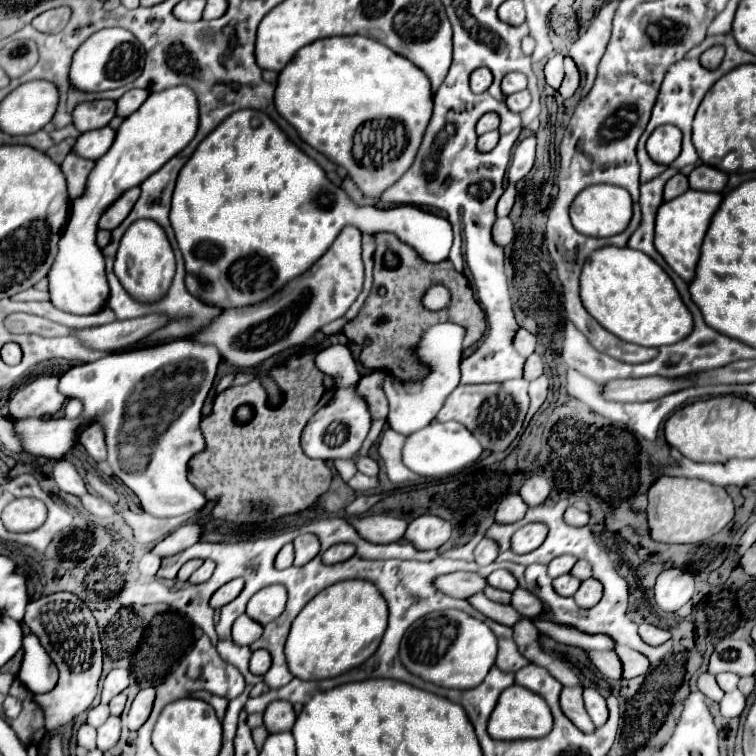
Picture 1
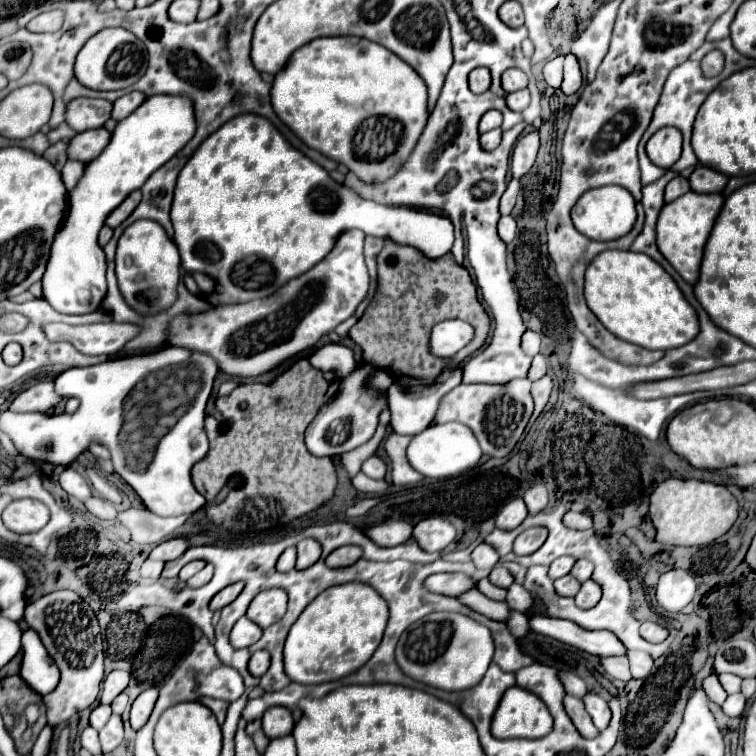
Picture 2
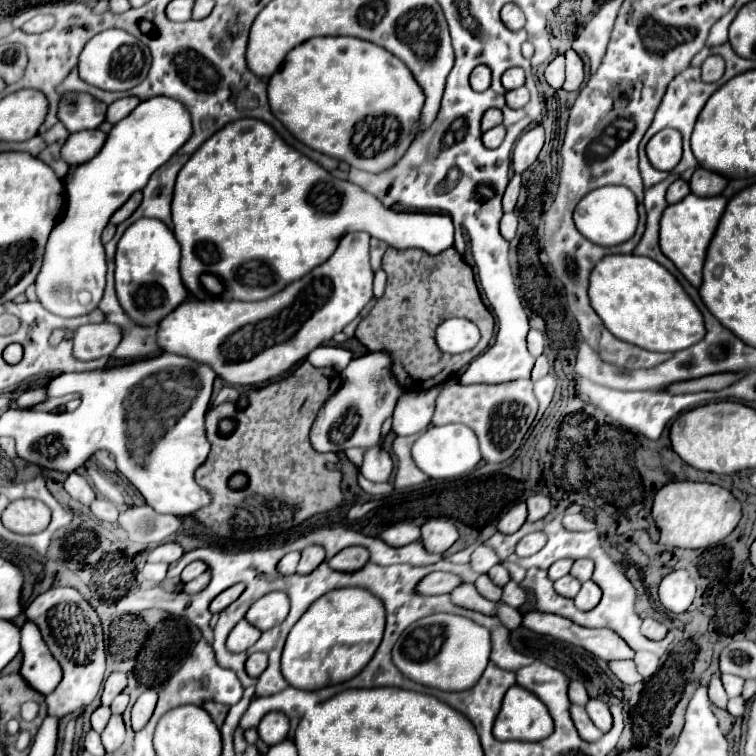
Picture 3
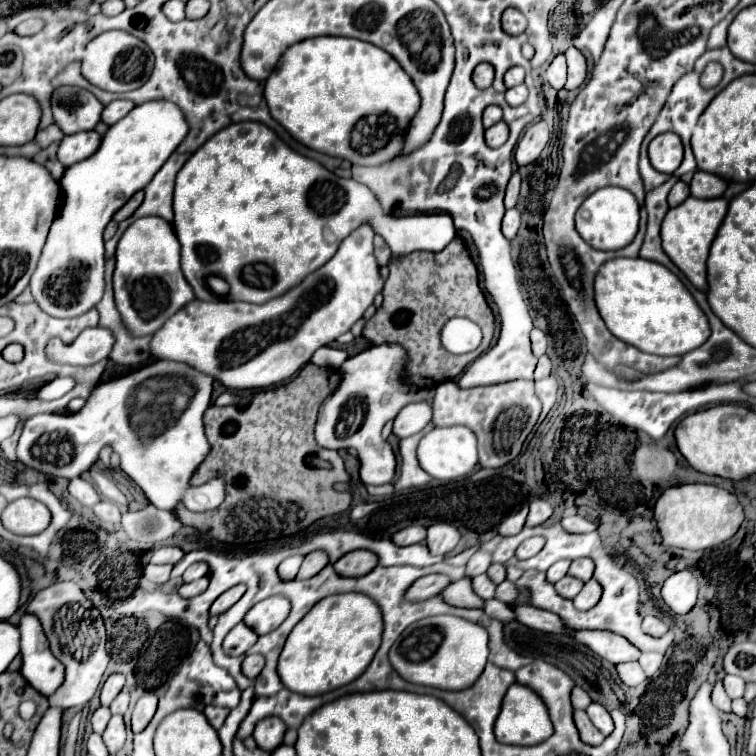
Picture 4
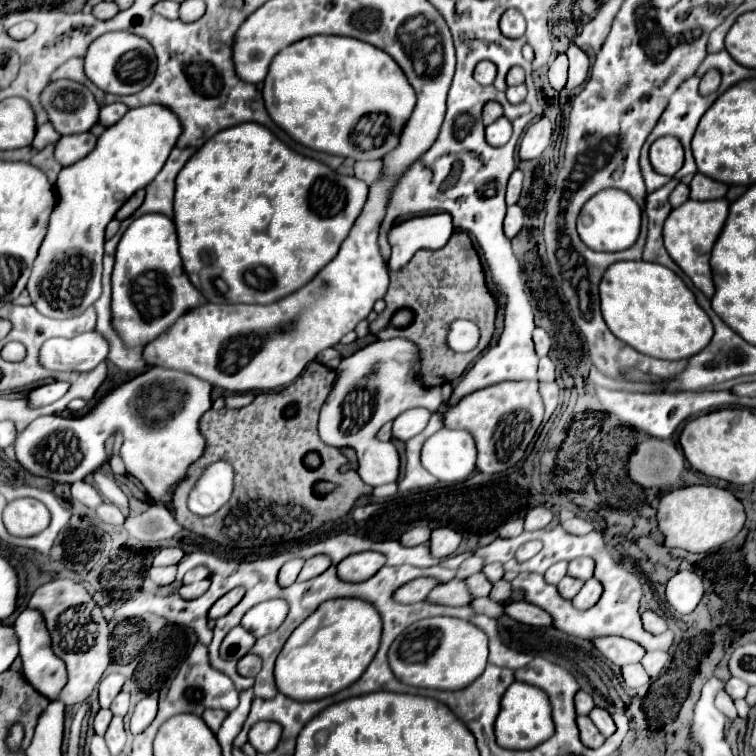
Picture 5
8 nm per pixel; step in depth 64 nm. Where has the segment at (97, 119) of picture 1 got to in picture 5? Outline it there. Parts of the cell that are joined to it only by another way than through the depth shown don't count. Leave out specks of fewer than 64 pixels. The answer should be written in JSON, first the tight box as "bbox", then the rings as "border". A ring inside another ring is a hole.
{"bbox":[40,80,100,136],"border":[[[72,80],[50,82],[40,94],[40,104],[60,136],[88,132],[96,124],[100,110],[92,92]]]}

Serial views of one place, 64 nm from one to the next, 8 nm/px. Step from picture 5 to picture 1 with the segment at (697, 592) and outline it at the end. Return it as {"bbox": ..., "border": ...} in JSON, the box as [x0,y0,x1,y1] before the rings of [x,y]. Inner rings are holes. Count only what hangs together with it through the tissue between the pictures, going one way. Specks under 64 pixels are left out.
{"bbox":[654,568,694,612],"border":[[[680,568],[664,570],[654,586],[656,606],[664,612],[680,610],[692,598],[692,594],[694,594],[694,578],[692,574]]]}

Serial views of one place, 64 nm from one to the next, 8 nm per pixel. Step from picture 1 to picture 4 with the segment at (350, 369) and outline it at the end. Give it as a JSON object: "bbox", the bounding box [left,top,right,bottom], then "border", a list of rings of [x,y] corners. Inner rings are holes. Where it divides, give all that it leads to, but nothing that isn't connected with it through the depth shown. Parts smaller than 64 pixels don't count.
{"bbox":[312,346,348,368],"border":[[[324,346],[324,348],[320,348],[320,350],[314,352],[312,362],[316,362],[318,366],[332,366],[332,368],[338,368],[346,358],[348,358],[348,354],[346,354],[344,350]]]}

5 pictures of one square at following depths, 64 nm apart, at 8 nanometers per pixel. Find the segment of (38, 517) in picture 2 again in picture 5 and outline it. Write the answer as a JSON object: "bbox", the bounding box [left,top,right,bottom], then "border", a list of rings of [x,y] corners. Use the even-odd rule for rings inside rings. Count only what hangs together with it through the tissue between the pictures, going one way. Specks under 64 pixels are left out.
{"bbox":[4,498,50,538],"border":[[[34,498],[12,500],[4,508],[4,526],[12,536],[28,538],[46,530],[50,524],[48,508]]]}

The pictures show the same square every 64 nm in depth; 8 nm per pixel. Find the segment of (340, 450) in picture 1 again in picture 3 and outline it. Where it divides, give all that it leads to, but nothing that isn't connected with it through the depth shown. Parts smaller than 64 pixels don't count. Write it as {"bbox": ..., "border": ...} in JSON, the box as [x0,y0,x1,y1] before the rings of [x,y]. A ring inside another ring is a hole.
{"bbox":[310,350,404,482],"border":[[[386,350],[368,352],[354,358],[342,370],[342,386],[320,408],[314,420],[310,442],[318,452],[340,452],[348,448],[364,448],[362,476],[370,482],[388,482],[392,476],[392,458],[380,444],[380,428],[388,416],[394,414],[398,398],[404,390],[396,384],[392,374],[392,356]]]}

